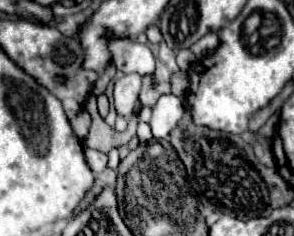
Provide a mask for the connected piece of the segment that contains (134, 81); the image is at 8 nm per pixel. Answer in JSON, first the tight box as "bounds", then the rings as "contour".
{"bounds":[115,73,141,117],"contour":[[[129,73],[129,75],[123,75],[121,79],[117,79],[115,83],[115,107],[117,107],[117,113],[123,115],[123,117],[131,117],[133,111],[135,111],[135,105],[139,101],[139,89],[141,89],[141,75],[137,73]]]}

